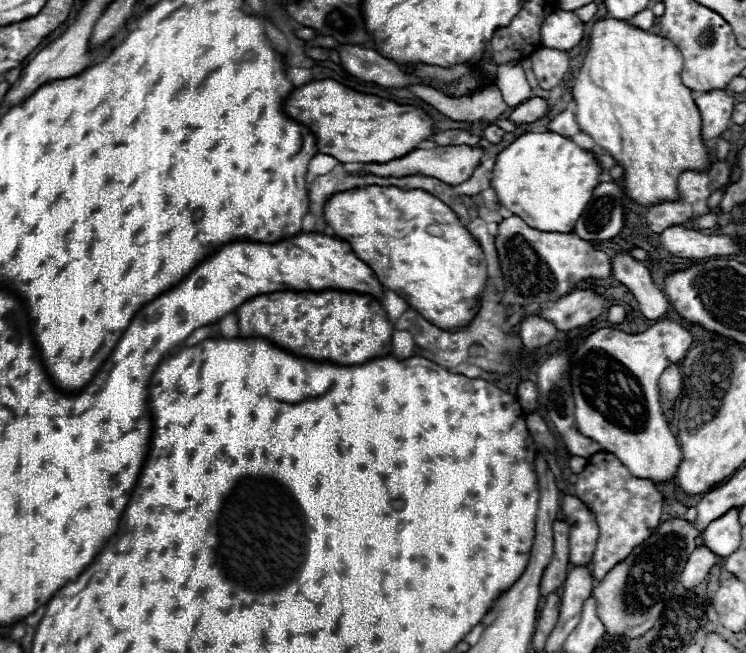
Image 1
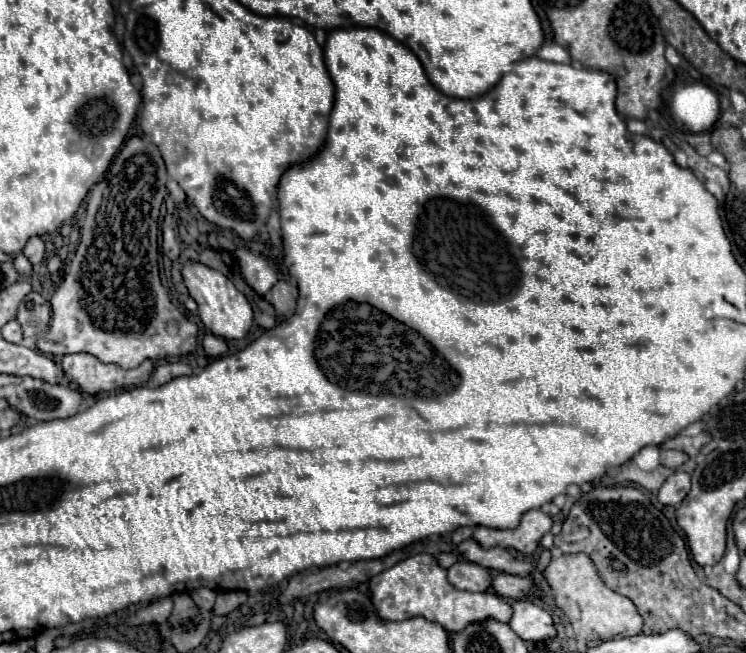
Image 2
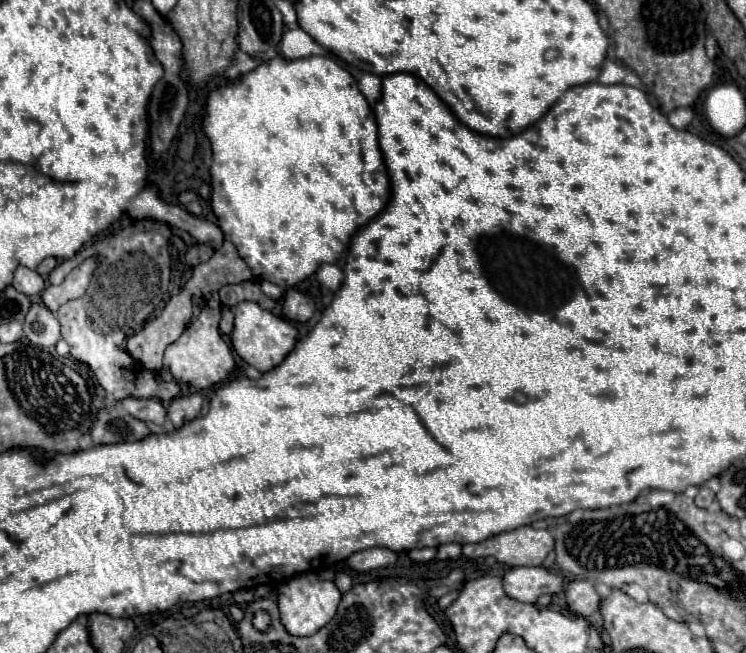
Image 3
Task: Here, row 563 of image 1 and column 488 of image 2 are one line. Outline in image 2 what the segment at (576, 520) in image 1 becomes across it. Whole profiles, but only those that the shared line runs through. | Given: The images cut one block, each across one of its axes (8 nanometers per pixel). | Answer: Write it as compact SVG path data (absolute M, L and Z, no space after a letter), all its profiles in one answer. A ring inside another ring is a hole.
M458 560L448 568L448 582L460 590L468 592L488 592L492 588L492 572L484 566Z

